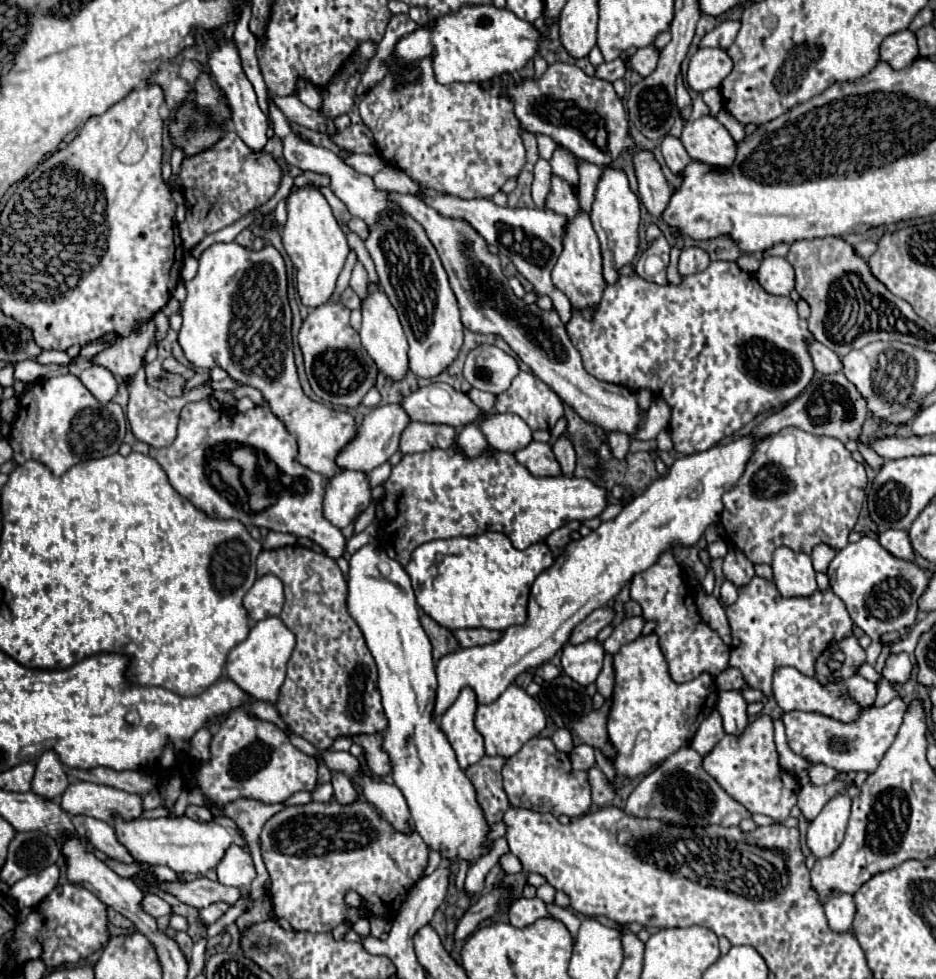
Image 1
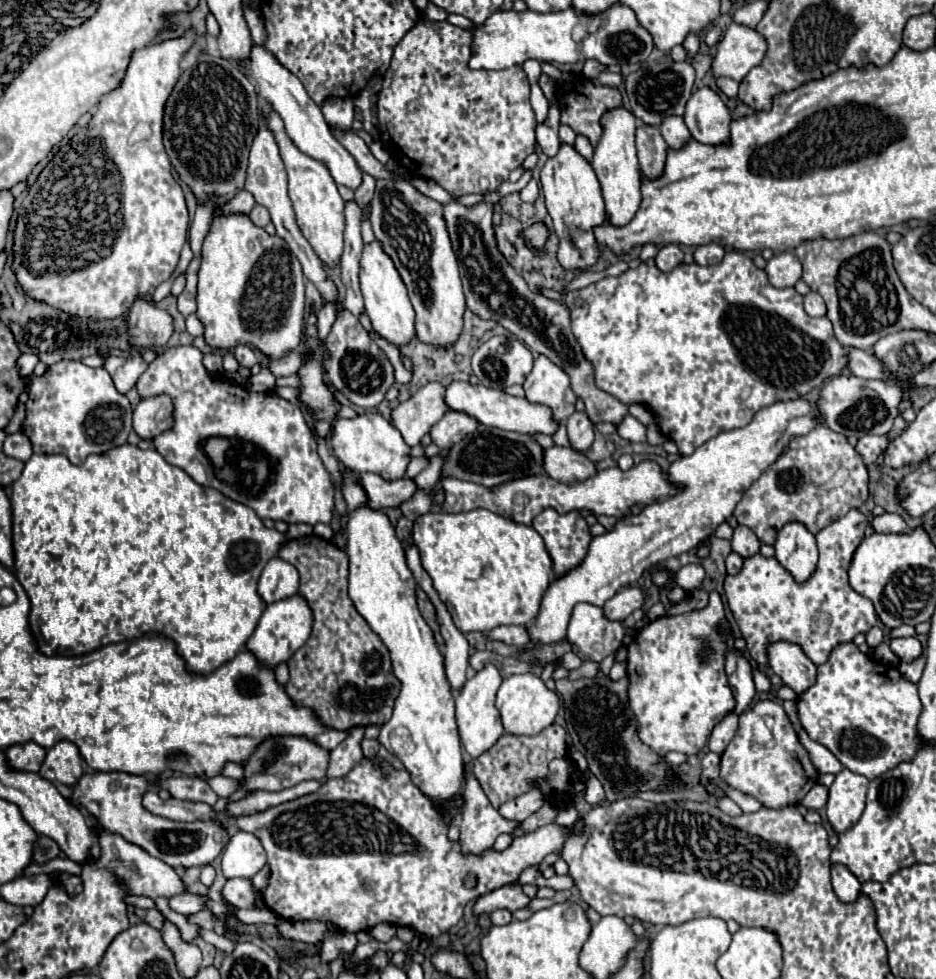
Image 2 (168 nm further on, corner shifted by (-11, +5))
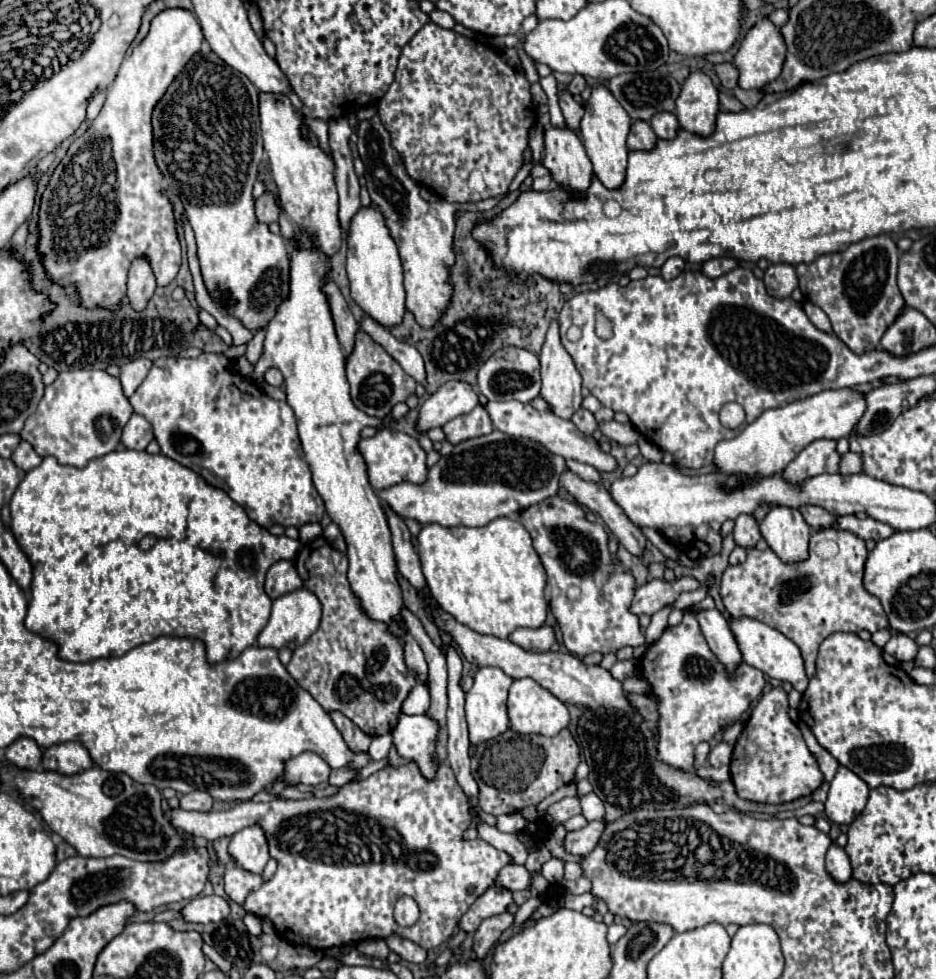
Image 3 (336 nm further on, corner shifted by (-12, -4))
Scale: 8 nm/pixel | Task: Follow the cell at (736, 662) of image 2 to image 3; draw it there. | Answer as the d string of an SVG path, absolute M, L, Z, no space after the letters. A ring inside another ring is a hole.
M689 605L683 611L691 613L699 621L711 651L721 659L721 663L725 663L729 671L733 671L737 663L741 663L741 653L733 639L733 633L729 631L727 619L717 609L695 609L695 605Z

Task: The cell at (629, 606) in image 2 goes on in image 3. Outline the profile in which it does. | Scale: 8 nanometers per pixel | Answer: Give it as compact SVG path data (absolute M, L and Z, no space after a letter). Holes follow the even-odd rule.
M677 577L673 583L665 581L665 579L653 579L647 581L645 585L641 585L635 591L635 599L631 605L631 611L635 615L653 615L655 611L675 603L675 599L683 593L683 591L695 591L699 589L701 583L695 577Z

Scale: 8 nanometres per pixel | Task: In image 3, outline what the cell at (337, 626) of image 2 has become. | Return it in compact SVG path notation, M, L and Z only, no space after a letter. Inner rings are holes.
M315 539L309 545L303 545L295 559L295 567L299 571L299 577L303 579L303 587L315 593L323 605L323 617L319 629L301 645L293 651L293 659L287 665L287 671L291 677L307 689L325 711L341 711L353 723L357 723L367 735L385 735L391 733L393 727L397 725L401 705L409 691L417 685L415 675L405 667L405 655L403 655L403 645L401 641L389 631L389 627L381 621L371 619L363 607L353 589L349 587L347 581L347 555L325 545L323 539Z

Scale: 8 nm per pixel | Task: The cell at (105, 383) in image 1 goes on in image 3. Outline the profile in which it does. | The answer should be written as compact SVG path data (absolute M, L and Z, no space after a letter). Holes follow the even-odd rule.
M137 357L133 361L129 361L127 365L121 367L121 385L123 385L123 393L125 397L131 397L135 393L135 389L143 383L143 379L147 377L149 369L151 369L151 361L145 359L144 357Z

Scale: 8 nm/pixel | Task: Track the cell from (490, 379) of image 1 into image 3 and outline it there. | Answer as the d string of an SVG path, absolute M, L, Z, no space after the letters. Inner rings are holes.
M503 347L495 355L491 355L481 371L477 373L479 389L489 401L521 401L531 403L541 393L541 373L539 373L539 357L527 349L519 347Z

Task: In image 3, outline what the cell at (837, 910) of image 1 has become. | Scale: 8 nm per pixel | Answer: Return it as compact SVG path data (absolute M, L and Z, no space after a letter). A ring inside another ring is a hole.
M831 843L825 855L825 867L829 871L829 875L839 881L845 883L851 879L851 863L849 863L849 855L845 853L843 847L839 847L837 843Z

